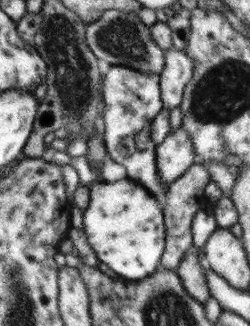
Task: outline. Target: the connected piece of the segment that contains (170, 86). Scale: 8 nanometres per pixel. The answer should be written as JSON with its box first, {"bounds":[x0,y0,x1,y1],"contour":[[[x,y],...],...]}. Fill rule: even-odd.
{"bounds":[160,48,195,111],"contour":[[[174,48],[164,51],[164,67],[160,78],[160,98],[163,107],[171,111],[180,107],[185,86],[193,78],[195,65],[184,50]]]}

